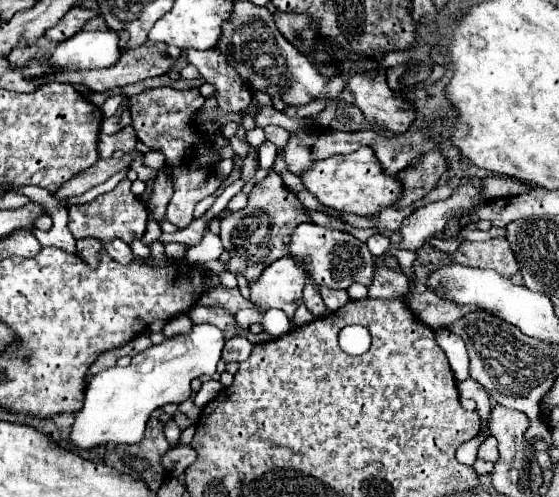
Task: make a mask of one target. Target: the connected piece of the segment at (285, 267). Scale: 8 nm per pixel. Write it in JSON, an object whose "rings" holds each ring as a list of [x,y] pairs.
{"rings":[[[290,257],[274,261],[260,275],[258,283],[250,285],[252,303],[258,307],[282,309],[290,319],[290,329],[294,329],[294,311],[302,303],[302,291],[308,275]]]}

